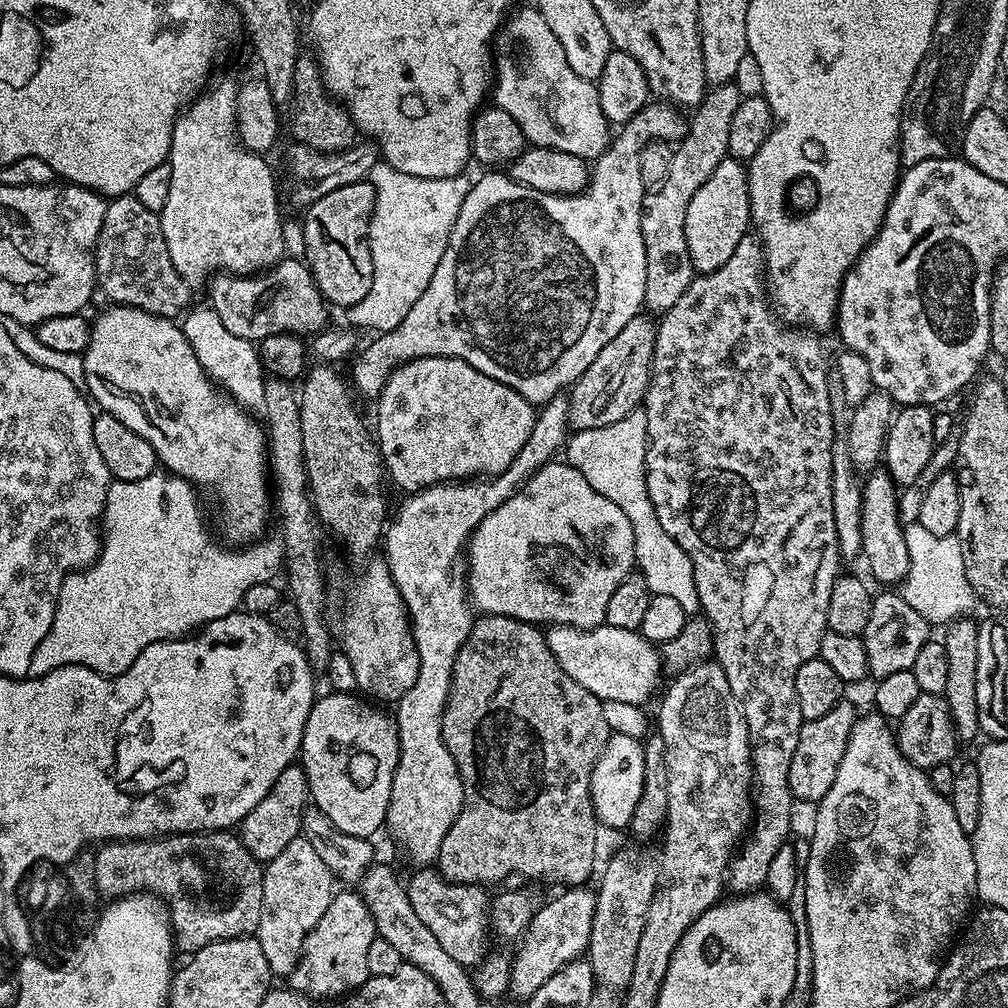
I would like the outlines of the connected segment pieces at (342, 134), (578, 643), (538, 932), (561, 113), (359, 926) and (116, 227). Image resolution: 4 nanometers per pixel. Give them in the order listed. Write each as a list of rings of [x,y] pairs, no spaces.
[[[301,54],[296,57],[294,66],[294,94],[290,111],[286,116],[286,128],[292,131],[291,139],[297,144],[305,144],[319,152],[341,152],[351,148],[358,140],[358,129],[352,117],[333,98],[324,86],[320,76],[320,65],[315,55]]]
[[[605,623],[599,628],[552,626],[547,629],[546,639],[558,666],[601,702],[613,700],[644,706],[661,687],[662,661],[657,645],[640,632],[618,630],[618,626]]]
[[[588,886],[569,888],[561,891],[561,896],[554,897],[549,904],[535,909],[532,921],[519,941],[516,961],[513,959],[510,964],[508,986],[511,995],[521,998],[532,996],[546,978],[558,974],[564,964],[581,959],[587,953],[596,906],[596,892],[590,889]]]
[[[518,8],[505,19],[494,37],[495,107],[506,110],[522,126],[529,145],[562,150],[595,162],[608,149],[610,139],[610,125],[606,114],[602,114],[600,89],[593,81],[570,70],[566,50],[562,50],[562,42],[558,42],[554,30],[546,26],[539,8]]]
[[[337,891],[326,914],[318,918],[318,926],[310,930],[302,946],[300,961],[290,977],[290,986],[295,992],[309,998],[317,998],[316,996],[343,998],[349,992],[356,991],[369,978],[366,954],[370,942],[374,942],[376,935],[374,918],[362,897],[355,891]]]
[[[135,194],[108,200],[106,218],[102,218],[102,230],[98,234],[94,255],[96,258],[96,283],[99,291],[101,293],[104,291],[112,299],[109,301],[113,305],[141,308],[155,316],[169,318],[179,317],[189,307],[188,299],[191,298],[193,289],[181,278],[178,270],[174,270],[174,262],[170,262],[170,250],[166,250],[166,238],[162,234],[159,215],[146,210],[146,206],[142,206],[142,202],[138,202]]]

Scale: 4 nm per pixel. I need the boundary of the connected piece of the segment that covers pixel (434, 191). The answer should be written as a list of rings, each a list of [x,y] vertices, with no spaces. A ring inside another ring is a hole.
[[[377,162],[368,172],[367,181],[374,188],[374,210],[368,227],[368,245],[372,255],[374,274],[372,285],[362,302],[354,302],[346,310],[347,323],[353,329],[369,328],[372,334],[389,332],[410,314],[410,306],[422,298],[422,290],[430,286],[430,278],[434,278],[434,270],[438,270],[438,262],[446,250],[446,242],[450,238],[450,230],[454,230],[454,222],[458,218],[458,210],[462,210],[462,202],[470,187],[467,175],[447,176],[446,178],[418,178],[414,174],[402,174],[392,166]]]

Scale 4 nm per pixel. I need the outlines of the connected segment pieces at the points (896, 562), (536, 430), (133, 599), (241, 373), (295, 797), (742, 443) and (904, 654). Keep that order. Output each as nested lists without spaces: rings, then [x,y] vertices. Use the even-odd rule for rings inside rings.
[[[877,470],[863,481],[864,505],[862,506],[862,556],[868,559],[868,572],[880,586],[896,586],[906,578],[910,566],[910,554],[906,550],[905,525],[900,523],[898,514],[898,486],[888,477],[887,471]]]
[[[561,394],[539,409],[526,446],[522,446],[522,450],[516,455],[514,462],[510,462],[506,471],[499,472],[497,476],[491,478],[472,478],[467,482],[435,484],[422,489],[421,492],[405,495],[396,517],[394,512],[382,537],[382,552],[384,548],[382,556],[408,611],[408,618],[412,622],[414,646],[418,650],[418,682],[414,682],[414,686],[410,686],[410,690],[406,690],[406,694],[395,705],[394,719],[398,730],[400,757],[390,790],[386,832],[400,843],[401,850],[416,863],[414,864],[416,866],[428,866],[435,861],[440,853],[442,838],[446,838],[450,826],[454,826],[464,801],[464,783],[458,774],[458,766],[450,750],[446,750],[446,742],[442,738],[442,714],[452,685],[454,662],[458,658],[458,650],[470,634],[474,619],[474,609],[470,603],[466,580],[461,569],[460,572],[456,569],[456,563],[459,560],[461,563],[468,539],[471,538],[473,530],[480,525],[482,518],[498,510],[498,506],[502,506],[502,502],[510,499],[543,464],[549,463],[555,457],[552,455],[559,448],[561,451],[565,447],[569,435],[568,398],[567,395]]]
[[[167,470],[152,472],[146,478],[138,478],[138,482],[117,480],[109,486],[102,517],[100,554],[89,568],[70,573],[62,582],[54,610],[54,622],[50,626],[46,638],[42,638],[42,642],[38,642],[38,646],[34,649],[34,658],[30,658],[29,677],[45,676],[50,674],[50,670],[58,670],[62,666],[74,666],[75,664],[86,666],[90,670],[102,673],[103,676],[121,676],[127,668],[134,666],[138,654],[142,654],[142,650],[146,650],[146,646],[154,646],[154,642],[162,642],[163,640],[181,639],[203,629],[204,625],[214,622],[218,618],[226,618],[243,605],[244,595],[246,590],[250,590],[250,586],[267,584],[275,581],[276,575],[281,575],[284,566],[284,546],[279,539],[261,538],[247,546],[237,547],[235,550],[231,547],[228,547],[229,549],[223,548],[208,533],[208,524],[204,521],[204,512],[200,509],[200,500],[196,495],[198,495],[197,489],[190,481],[184,480],[181,476],[176,476]]]
[[[211,306],[194,308],[183,317],[182,327],[194,354],[198,354],[198,362],[213,381],[229,397],[234,398],[241,408],[253,414],[259,413],[264,406],[262,390],[266,373],[264,367],[260,365],[257,345],[251,340],[237,338],[235,334],[230,334],[230,330],[226,330],[226,326],[222,326],[218,314]]]
[[[293,762],[282,774],[278,774],[278,782],[270,786],[270,794],[246,814],[246,818],[238,825],[238,835],[246,850],[254,854],[261,862],[275,862],[280,859],[282,850],[290,846],[300,835],[300,823],[304,817],[304,809],[309,807],[308,779],[299,763]]]
[[[749,234],[742,238],[742,242],[738,242],[738,246],[734,250],[734,254],[730,254],[727,262],[722,262],[722,266],[718,266],[718,270],[713,272],[705,272],[697,275],[691,282],[690,286],[686,286],[686,294],[682,294],[682,298],[678,298],[678,302],[674,302],[674,306],[670,306],[670,310],[666,310],[659,317],[656,325],[656,341],[654,342],[654,358],[652,359],[652,373],[648,379],[648,389],[642,401],[642,407],[646,414],[646,426],[648,427],[648,445],[646,446],[646,490],[650,494],[650,502],[654,506],[654,514],[658,514],[658,522],[662,526],[662,530],[666,530],[666,534],[670,534],[670,538],[674,538],[674,542],[678,546],[682,546],[682,550],[690,558],[692,569],[694,570],[694,586],[698,590],[698,602],[700,603],[700,612],[702,613],[708,625],[712,627],[712,650],[714,653],[715,663],[719,664],[720,669],[726,674],[726,682],[730,682],[730,690],[734,690],[734,698],[738,698],[738,706],[742,710],[742,714],[746,718],[746,730],[750,738],[750,750],[752,751],[752,775],[754,777],[754,815],[750,821],[750,827],[746,835],[741,839],[738,845],[738,851],[733,855],[728,862],[728,875],[726,877],[726,884],[731,891],[736,894],[747,894],[763,889],[767,882],[767,870],[770,867],[770,862],[774,859],[774,854],[778,853],[780,847],[789,843],[788,831],[792,828],[792,804],[794,805],[794,797],[790,790],[790,758],[794,758],[794,749],[798,747],[798,734],[800,728],[804,725],[805,720],[802,718],[802,710],[798,710],[798,698],[794,694],[794,674],[798,670],[798,666],[802,666],[802,662],[807,660],[815,660],[820,655],[820,646],[825,632],[828,631],[828,623],[826,622],[826,606],[830,606],[830,590],[834,590],[834,582],[836,577],[841,575],[842,557],[840,554],[840,547],[838,546],[838,530],[834,522],[834,498],[832,497],[832,454],[834,445],[837,443],[838,432],[836,436],[836,428],[832,425],[832,392],[828,389],[828,376],[830,380],[830,364],[824,361],[824,348],[820,345],[820,340],[815,331],[801,330],[796,326],[789,326],[776,315],[769,297],[766,295],[766,284],[764,274],[764,247],[760,245],[759,239],[755,235]]]
[[[884,590],[881,594],[873,595],[872,605],[870,606],[870,622],[866,622],[866,630],[863,634],[863,642],[866,646],[866,662],[868,663],[868,671],[876,680],[886,678],[886,674],[898,674],[898,670],[906,670],[914,666],[914,658],[918,658],[918,650],[922,650],[922,646],[930,643],[930,625],[926,618],[922,618],[922,614],[918,614],[918,610],[914,610],[914,606],[910,606],[910,602],[904,600],[903,595],[894,593],[892,590]]]

